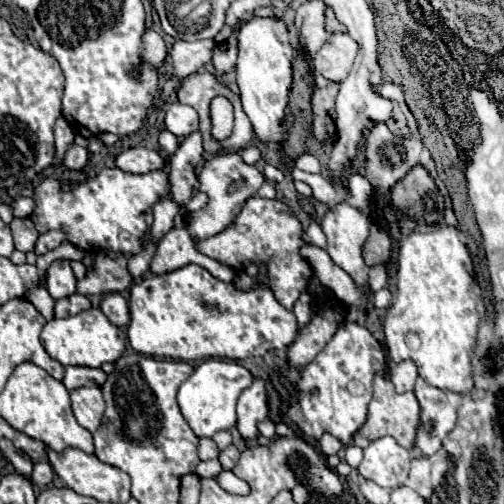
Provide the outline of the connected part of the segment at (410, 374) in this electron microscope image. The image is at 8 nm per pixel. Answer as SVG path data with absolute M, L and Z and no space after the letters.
M406 361L406 363L394 363L394 365L390 365L388 375L396 383L396 391L398 393L406 393L406 391L414 389L414 377L418 373L414 371L414 363Z

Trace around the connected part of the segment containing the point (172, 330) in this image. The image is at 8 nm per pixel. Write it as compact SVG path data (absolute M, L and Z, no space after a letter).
M186 265L166 275L156 275L144 279L130 287L130 325L128 325L128 339L136 353L160 359L182 359L182 361L196 361L196 359L246 359L254 355L264 355L270 349L282 349L290 345L296 337L296 317L292 311L286 311L276 299L270 287L260 285L258 289L238 291L232 283L222 283L220 279L212 277L200 265Z

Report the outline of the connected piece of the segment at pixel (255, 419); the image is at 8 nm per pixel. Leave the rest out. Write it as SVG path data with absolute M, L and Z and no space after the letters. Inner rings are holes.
M254 379L252 387L242 391L238 399L238 431L240 435L248 439L256 439L258 433L258 423L268 419L268 399L266 399L266 389L260 379Z

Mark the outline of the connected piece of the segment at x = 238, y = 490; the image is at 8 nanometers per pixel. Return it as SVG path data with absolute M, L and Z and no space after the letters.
M222 469L222 471L216 475L216 481L218 481L218 485L220 485L224 491L228 491L228 493L246 495L246 491L250 491L250 487L248 487L246 481L238 479L232 471L226 471L226 469Z

